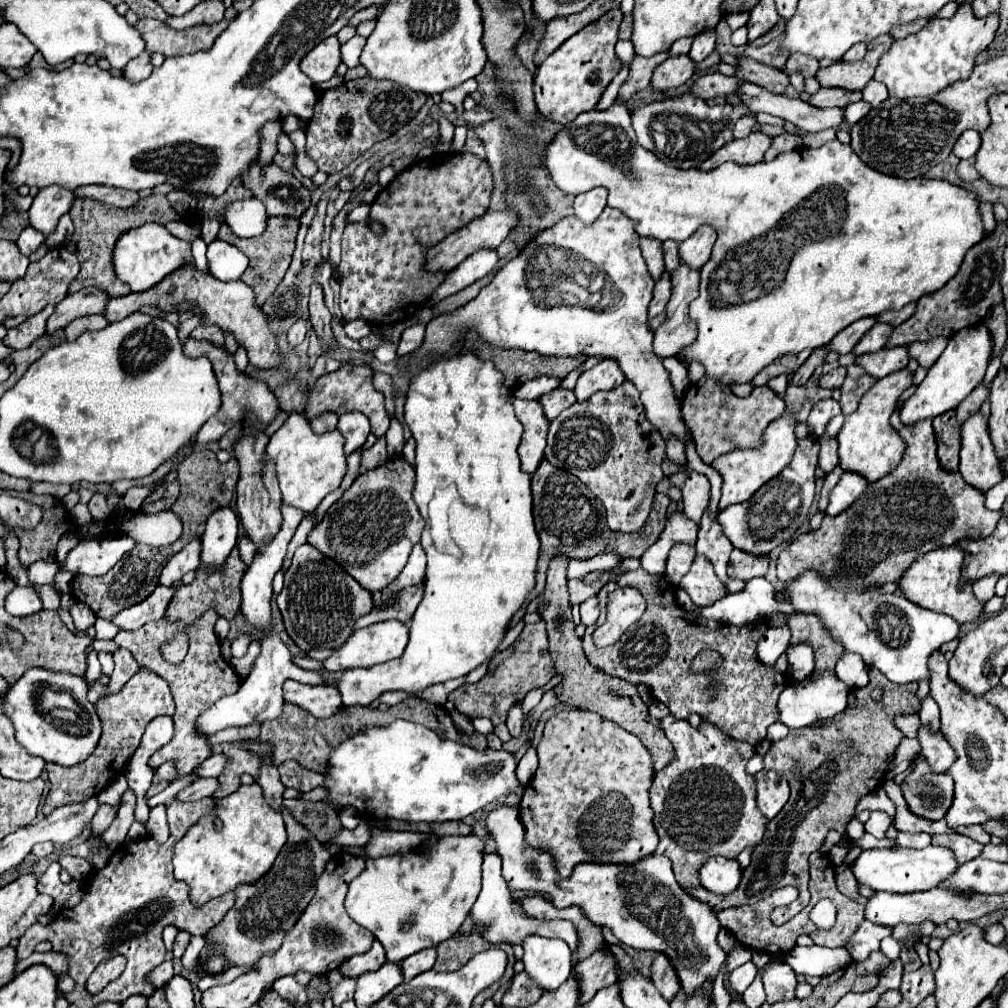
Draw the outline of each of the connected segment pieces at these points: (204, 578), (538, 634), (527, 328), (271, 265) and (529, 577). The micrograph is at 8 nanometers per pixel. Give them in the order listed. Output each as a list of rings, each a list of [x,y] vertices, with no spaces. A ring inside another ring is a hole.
[[[234,548],[230,552],[230,556],[226,558],[226,562],[222,566],[200,566],[196,570],[194,580],[188,586],[180,586],[176,590],[174,600],[170,602],[170,608],[166,612],[168,620],[184,620],[186,624],[192,624],[202,612],[206,612],[208,608],[218,610],[220,616],[224,616],[226,620],[232,620],[240,608],[240,580],[246,572],[246,566],[242,564],[240,556],[238,556],[238,548]]]
[[[540,620],[536,624],[524,626],[520,632],[514,652],[510,658],[500,662],[492,672],[488,672],[480,682],[476,684],[464,684],[458,690],[448,694],[448,700],[456,706],[456,710],[464,716],[472,718],[490,718],[494,726],[506,722],[508,712],[514,704],[522,702],[524,696],[534,690],[542,688],[550,682],[550,678],[556,676],[550,652],[548,652],[548,638],[546,638],[546,624]]]
[[[606,208],[600,214],[600,218],[592,224],[582,224],[576,216],[560,220],[554,228],[542,232],[534,242],[530,242],[516,258],[506,262],[504,268],[500,268],[500,272],[494,276],[494,280],[488,286],[484,286],[472,302],[468,302],[466,306],[450,314],[442,314],[430,320],[426,326],[426,340],[412,356],[416,360],[424,360],[428,358],[428,354],[442,354],[456,342],[462,328],[474,328],[486,342],[490,342],[496,348],[534,350],[542,356],[584,354],[584,356],[612,358],[618,362],[624,376],[640,392],[640,400],[646,408],[646,416],[660,430],[660,434],[664,438],[674,434],[680,440],[684,440],[688,428],[682,420],[680,402],[674,394],[674,388],[670,384],[666,368],[662,366],[662,360],[658,360],[658,356],[654,356],[652,352],[652,332],[648,330],[648,324],[646,324],[648,320],[646,308],[652,300],[654,280],[650,280],[638,242],[640,242],[640,236],[634,230],[634,222],[622,216],[622,212],[614,208]],[[594,270],[600,272],[598,282],[604,282],[604,286],[608,288],[608,294],[602,292],[602,286],[598,294],[592,294],[590,288],[586,288],[588,284],[592,284]],[[582,272],[588,278],[586,282],[578,278],[582,276]],[[568,278],[576,278],[576,290],[574,290],[574,284],[568,282]]]
[[[272,216],[270,222],[268,222],[268,228],[262,236],[256,236],[256,238],[238,238],[230,232],[230,228],[222,226],[216,240],[224,240],[232,246],[236,246],[240,252],[244,252],[248,258],[250,258],[250,266],[246,268],[246,272],[242,274],[242,282],[248,284],[254,294],[256,294],[256,300],[258,304],[262,306],[278,288],[278,284],[282,282],[288,266],[290,266],[290,260],[292,260],[292,252],[294,252],[294,240],[296,240],[296,232],[299,229],[299,219],[288,218],[288,216]]]
[[[468,352],[444,362],[430,364],[426,370],[410,378],[404,402],[404,424],[410,428],[416,440],[414,502],[418,504],[420,514],[426,518],[428,496],[434,494],[434,488],[448,484],[458,486],[462,499],[451,505],[450,538],[462,550],[462,556],[440,552],[434,546],[430,532],[422,532],[420,542],[428,556],[428,568],[424,580],[424,598],[412,616],[410,642],[406,652],[402,660],[346,670],[336,684],[344,706],[368,706],[380,694],[390,690],[420,692],[432,684],[466,676],[496,652],[506,634],[510,618],[524,604],[528,592],[534,590],[540,544],[532,520],[530,476],[522,476],[516,454],[522,436],[522,424],[514,416],[510,390],[504,384],[502,372],[498,372],[492,362],[482,362]]]

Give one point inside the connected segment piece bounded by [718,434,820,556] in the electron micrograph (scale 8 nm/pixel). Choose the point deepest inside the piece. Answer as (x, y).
(783, 503)

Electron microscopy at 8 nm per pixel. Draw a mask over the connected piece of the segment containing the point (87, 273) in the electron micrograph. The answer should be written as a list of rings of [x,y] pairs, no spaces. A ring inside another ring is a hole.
[[[150,194],[146,198],[142,198],[134,208],[122,210],[122,208],[110,208],[108,204],[102,204],[98,200],[76,200],[74,208],[70,210],[70,218],[74,224],[74,240],[70,240],[68,244],[68,252],[76,254],[80,260],[80,274],[76,276],[76,280],[70,284],[68,294],[74,294],[86,286],[94,286],[94,288],[102,288],[102,292],[108,292],[110,298],[114,296],[122,296],[122,294],[130,294],[130,286],[126,286],[124,282],[118,280],[116,272],[114,272],[114,264],[112,264],[112,250],[116,246],[116,240],[132,230],[142,226],[144,222],[158,222],[158,224],[168,224],[172,220],[184,220],[184,222],[192,222],[194,218],[198,218],[198,212],[194,214],[180,214],[176,212],[170,202],[166,200],[164,194]]]

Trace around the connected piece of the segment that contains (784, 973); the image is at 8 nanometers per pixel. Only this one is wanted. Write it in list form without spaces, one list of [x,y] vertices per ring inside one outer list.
[[[768,964],[762,972],[762,982],[770,1004],[794,998],[796,974],[788,964]]]

